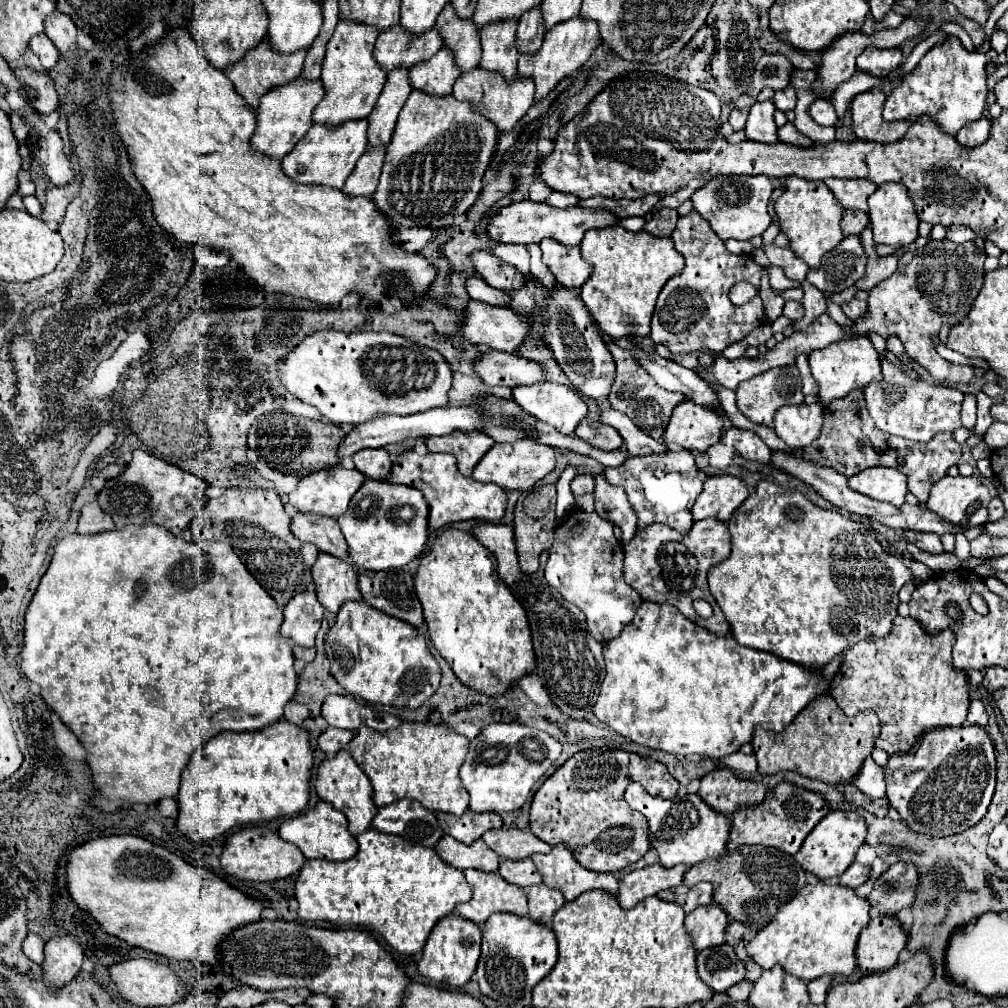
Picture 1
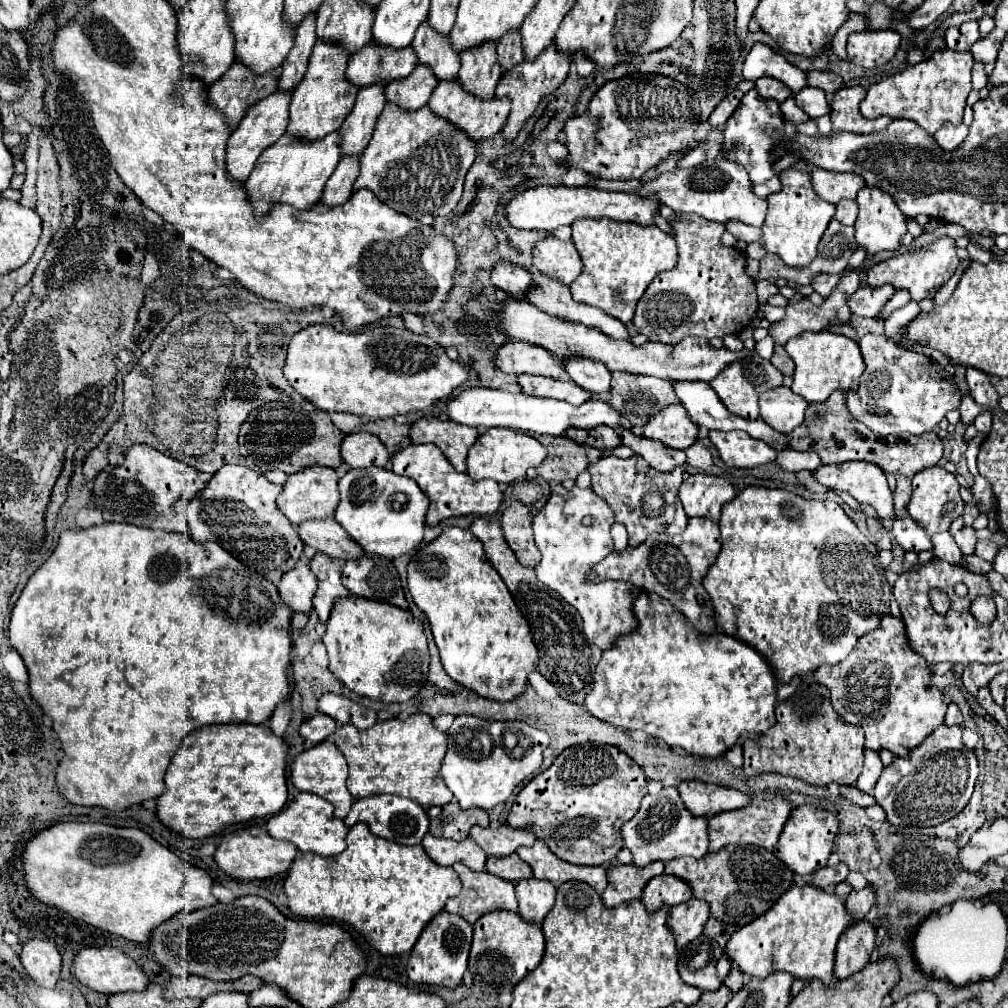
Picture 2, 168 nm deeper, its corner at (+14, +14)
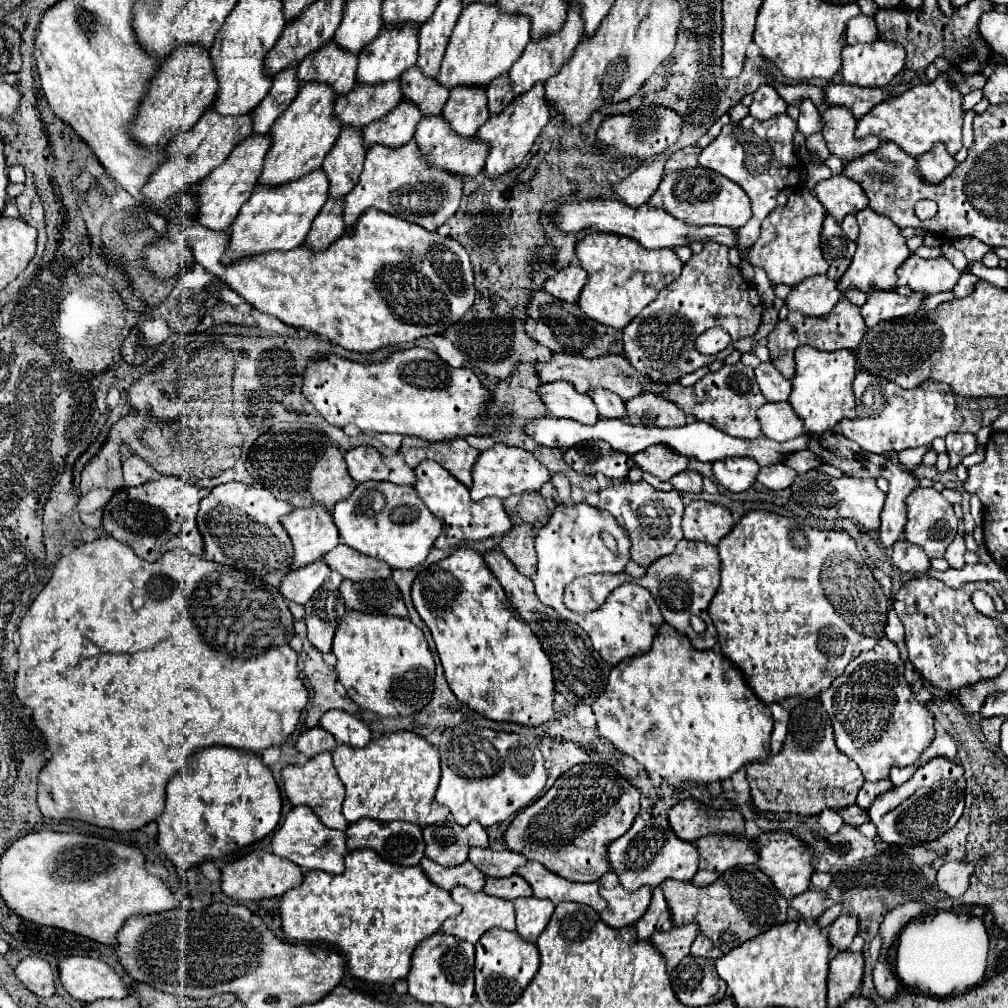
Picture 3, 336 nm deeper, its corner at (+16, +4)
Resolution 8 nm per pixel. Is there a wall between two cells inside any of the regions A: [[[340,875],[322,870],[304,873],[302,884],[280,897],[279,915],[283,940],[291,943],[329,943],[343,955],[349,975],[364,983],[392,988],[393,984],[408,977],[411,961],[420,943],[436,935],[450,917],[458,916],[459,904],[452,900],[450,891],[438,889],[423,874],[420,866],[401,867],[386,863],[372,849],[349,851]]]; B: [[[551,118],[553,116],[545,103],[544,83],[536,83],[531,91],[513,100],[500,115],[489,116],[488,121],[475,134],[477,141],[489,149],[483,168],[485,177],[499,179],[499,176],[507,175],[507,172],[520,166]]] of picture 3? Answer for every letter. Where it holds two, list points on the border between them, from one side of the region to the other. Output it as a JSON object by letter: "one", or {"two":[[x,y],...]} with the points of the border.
{"A":"one","B":"one"}

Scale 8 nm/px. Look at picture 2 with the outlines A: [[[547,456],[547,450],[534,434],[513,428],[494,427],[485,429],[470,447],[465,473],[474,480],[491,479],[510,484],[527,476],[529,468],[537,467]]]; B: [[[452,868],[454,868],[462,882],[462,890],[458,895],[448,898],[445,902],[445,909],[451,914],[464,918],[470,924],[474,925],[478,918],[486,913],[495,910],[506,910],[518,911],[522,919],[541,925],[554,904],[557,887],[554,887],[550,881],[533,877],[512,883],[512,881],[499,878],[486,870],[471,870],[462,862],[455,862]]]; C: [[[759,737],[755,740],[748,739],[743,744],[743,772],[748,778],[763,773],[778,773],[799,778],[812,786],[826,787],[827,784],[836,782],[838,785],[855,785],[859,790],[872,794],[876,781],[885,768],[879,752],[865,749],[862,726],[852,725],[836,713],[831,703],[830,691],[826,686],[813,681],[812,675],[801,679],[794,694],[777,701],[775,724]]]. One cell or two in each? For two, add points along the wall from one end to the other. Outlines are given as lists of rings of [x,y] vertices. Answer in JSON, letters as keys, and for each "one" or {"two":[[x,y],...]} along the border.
{"A":"one","B":{"two":[[515,883],[514,893],[518,910]]},"C":{"two":[[865,749],[862,752],[861,771],[854,782],[855,784]]}}

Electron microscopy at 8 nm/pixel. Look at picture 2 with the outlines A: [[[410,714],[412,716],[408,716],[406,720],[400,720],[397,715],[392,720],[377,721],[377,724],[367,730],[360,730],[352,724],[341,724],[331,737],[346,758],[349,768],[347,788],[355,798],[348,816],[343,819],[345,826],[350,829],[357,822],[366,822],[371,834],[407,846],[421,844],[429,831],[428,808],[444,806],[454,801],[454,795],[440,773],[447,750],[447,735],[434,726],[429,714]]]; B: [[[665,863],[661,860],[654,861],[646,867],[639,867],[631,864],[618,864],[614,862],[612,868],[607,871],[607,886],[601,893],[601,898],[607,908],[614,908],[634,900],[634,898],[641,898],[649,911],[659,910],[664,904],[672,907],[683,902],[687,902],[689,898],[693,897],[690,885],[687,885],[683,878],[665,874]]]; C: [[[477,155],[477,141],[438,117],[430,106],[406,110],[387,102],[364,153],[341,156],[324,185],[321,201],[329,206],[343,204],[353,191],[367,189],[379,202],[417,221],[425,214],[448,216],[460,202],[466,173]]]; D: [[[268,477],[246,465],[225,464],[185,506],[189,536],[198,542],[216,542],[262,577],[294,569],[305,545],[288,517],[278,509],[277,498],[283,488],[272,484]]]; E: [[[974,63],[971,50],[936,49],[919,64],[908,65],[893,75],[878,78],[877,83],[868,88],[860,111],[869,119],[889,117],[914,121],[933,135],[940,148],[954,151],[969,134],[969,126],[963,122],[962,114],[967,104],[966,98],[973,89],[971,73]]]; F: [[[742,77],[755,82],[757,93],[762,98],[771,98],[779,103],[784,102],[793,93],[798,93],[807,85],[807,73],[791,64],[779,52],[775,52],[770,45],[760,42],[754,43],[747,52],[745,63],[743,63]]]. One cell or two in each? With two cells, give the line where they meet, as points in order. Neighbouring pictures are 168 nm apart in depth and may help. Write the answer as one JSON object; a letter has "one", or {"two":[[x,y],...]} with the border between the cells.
{"A":{"two":[[355,799],[374,793],[390,793],[416,801],[426,811]]},"B":{"two":[[663,873],[654,875],[643,886],[642,896]]},"C":{"two":[[360,155],[359,173],[353,182],[353,190]]},"D":"one","E":{"two":[[962,122],[956,125],[946,121],[933,135]]},"F":{"two":[[754,81],[762,76],[771,76],[780,80],[792,93]]}}

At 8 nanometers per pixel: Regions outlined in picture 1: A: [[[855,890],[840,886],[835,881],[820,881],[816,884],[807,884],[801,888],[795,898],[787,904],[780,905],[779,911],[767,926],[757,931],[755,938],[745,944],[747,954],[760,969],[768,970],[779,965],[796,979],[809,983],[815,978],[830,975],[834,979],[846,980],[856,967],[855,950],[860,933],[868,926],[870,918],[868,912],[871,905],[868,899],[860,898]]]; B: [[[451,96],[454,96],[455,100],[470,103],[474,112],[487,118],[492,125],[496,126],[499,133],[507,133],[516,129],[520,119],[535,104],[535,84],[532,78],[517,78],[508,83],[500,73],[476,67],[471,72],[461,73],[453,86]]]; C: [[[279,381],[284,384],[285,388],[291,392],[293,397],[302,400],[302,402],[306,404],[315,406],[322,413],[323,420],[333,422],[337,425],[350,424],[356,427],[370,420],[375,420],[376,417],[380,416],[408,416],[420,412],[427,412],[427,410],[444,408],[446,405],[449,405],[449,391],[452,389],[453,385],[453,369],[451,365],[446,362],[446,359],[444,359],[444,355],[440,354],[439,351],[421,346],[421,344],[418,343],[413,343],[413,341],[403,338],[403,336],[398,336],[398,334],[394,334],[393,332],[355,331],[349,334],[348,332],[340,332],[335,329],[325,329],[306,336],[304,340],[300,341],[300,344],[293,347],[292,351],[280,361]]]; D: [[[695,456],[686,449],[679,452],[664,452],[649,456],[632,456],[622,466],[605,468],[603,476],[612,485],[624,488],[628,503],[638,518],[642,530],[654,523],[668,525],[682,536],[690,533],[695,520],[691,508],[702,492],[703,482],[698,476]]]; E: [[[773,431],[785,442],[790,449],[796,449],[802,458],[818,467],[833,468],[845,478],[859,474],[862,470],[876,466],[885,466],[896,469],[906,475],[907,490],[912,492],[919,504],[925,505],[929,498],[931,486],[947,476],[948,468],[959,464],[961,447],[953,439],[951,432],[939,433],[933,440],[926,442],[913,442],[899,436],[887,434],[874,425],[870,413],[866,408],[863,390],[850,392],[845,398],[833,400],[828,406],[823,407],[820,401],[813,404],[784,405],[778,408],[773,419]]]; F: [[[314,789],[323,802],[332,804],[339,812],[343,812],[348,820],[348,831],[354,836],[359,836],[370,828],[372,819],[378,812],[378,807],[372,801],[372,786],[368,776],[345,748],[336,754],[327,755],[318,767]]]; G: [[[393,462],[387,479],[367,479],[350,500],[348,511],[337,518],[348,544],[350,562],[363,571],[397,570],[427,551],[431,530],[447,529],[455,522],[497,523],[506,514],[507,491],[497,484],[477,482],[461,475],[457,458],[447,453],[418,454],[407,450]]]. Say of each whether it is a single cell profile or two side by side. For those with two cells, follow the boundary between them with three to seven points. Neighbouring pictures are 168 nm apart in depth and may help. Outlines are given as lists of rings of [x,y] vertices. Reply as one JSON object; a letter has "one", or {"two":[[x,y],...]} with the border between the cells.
{"A":"one","B":"one","C":"one","D":"one","E":{"two":[[823,407],[820,432],[800,452]]},"F":"one","G":{"two":[[386,480],[396,484],[415,487],[419,491],[428,505],[429,531]]}}

